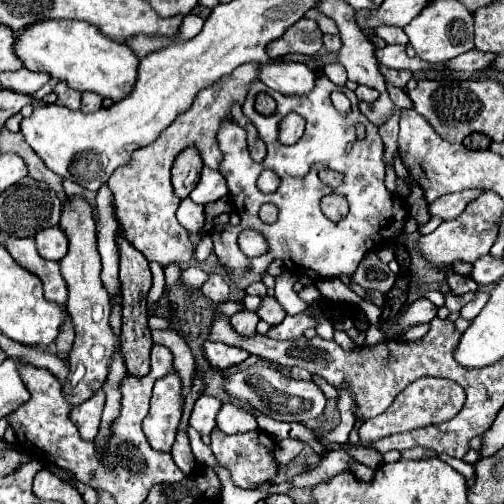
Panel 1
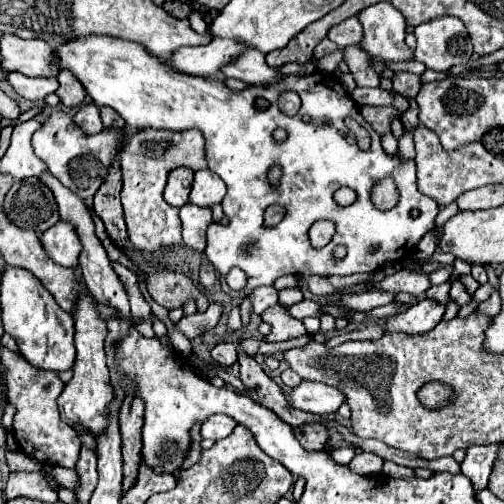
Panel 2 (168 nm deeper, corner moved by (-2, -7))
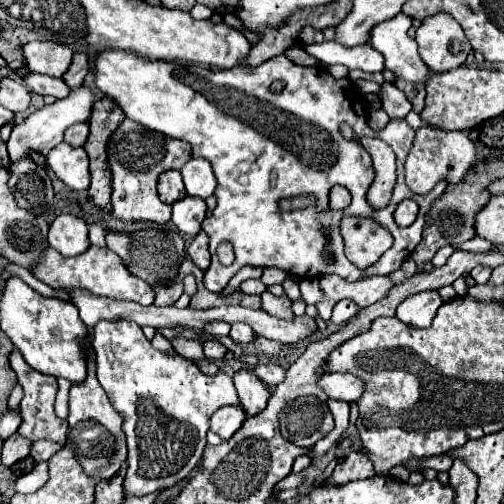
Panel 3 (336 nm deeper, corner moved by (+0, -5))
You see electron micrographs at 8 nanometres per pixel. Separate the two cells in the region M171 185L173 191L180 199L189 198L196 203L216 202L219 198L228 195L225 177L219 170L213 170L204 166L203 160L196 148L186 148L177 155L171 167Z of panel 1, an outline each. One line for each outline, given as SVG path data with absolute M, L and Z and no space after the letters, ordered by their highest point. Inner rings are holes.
M186 148L177 155L171 167L171 185L178 198L189 196L199 182L203 166L203 160L196 148Z
M203 166L199 182L190 192L188 198L196 203L216 202L219 198L228 195L228 188L225 177L219 170L213 170L207 166Z

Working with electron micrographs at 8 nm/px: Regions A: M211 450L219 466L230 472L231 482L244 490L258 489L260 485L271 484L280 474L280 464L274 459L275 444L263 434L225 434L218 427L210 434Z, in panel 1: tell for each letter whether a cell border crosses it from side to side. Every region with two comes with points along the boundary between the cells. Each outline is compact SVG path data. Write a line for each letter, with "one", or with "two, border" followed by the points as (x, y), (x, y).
A: one

